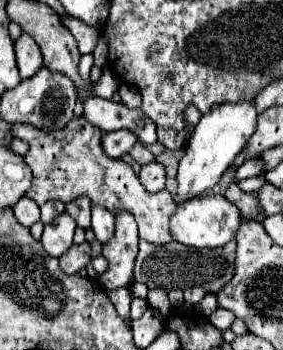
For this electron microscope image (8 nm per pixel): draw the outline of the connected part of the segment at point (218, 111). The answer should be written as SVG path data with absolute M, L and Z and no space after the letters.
M237 102L215 106L209 114L203 114L195 126L193 138L187 142L187 152L179 162L177 172L177 200L183 204L195 196L201 196L207 188L213 188L221 176L233 164L233 158L247 144L257 126L257 112L253 102Z

